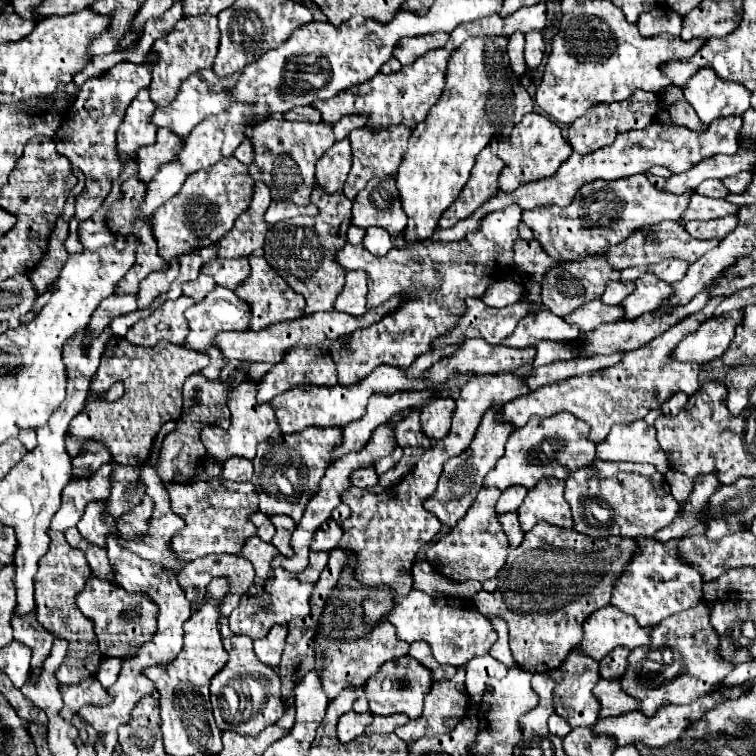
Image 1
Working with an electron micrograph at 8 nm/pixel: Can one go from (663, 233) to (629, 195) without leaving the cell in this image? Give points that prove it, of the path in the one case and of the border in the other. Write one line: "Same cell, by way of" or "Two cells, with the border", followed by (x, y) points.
Two cells, with the border (603, 255), (607, 253), (609, 247), (621, 244), (633, 235), (634, 232), (641, 231), (642, 228), (654, 227), (663, 221), (681, 221)

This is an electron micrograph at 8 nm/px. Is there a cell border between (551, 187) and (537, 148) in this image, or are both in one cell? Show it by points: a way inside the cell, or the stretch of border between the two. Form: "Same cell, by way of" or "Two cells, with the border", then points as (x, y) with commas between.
Two cells, with the border (529, 183), (534, 183), (535, 181), (546, 179), (550, 176), (553, 176), (558, 171), (558, 168), (561, 168), (561, 165), (563, 163)

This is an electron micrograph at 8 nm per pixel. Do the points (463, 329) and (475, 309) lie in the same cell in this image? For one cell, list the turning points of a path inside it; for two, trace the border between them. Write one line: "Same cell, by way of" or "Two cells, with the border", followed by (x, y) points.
Same cell, by way of (463, 326)

